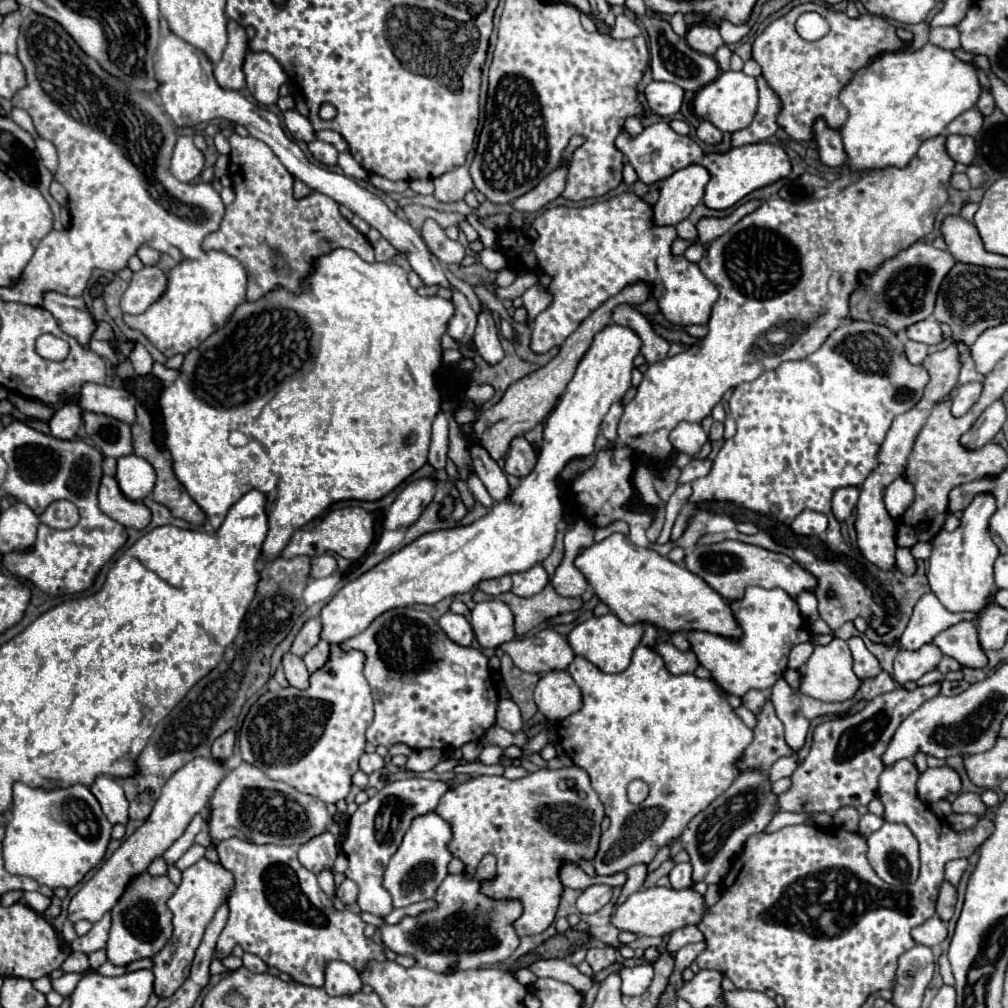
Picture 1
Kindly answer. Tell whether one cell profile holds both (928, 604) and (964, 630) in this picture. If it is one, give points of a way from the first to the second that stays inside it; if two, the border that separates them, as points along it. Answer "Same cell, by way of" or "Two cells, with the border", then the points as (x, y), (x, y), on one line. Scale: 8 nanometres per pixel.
Two cells, with the border (931, 643), (941, 631), (945, 631), (951, 625), (956, 625), (959, 621), (964, 620), (973, 622)

